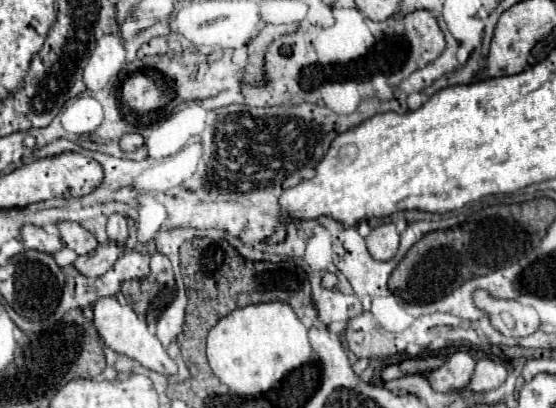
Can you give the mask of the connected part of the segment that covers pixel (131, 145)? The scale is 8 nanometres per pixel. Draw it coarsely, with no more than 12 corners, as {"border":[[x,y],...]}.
{"border":[[127,133],[119,145],[123,151],[135,151],[143,145],[139,133]]}

